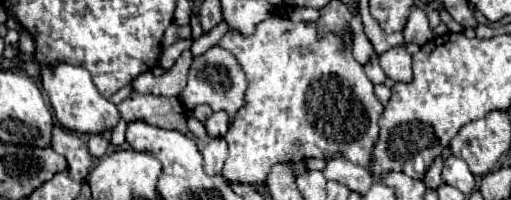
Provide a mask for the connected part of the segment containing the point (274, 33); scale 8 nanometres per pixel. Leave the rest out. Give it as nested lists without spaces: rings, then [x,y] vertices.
[[[269,16],[259,22],[251,36],[243,36],[239,30],[229,32],[219,42],[221,48],[235,54],[249,78],[249,90],[245,94],[245,106],[237,112],[237,118],[229,126],[225,140],[229,144],[229,156],[223,166],[223,178],[241,184],[263,184],[271,166],[277,162],[301,162],[305,158],[347,158],[353,164],[369,168],[373,162],[373,146],[379,136],[379,116],[383,114],[381,102],[373,94],[373,84],[365,76],[363,66],[351,54],[351,36],[337,38],[329,34],[317,38],[317,32],[305,22],[291,22],[289,18]]]

